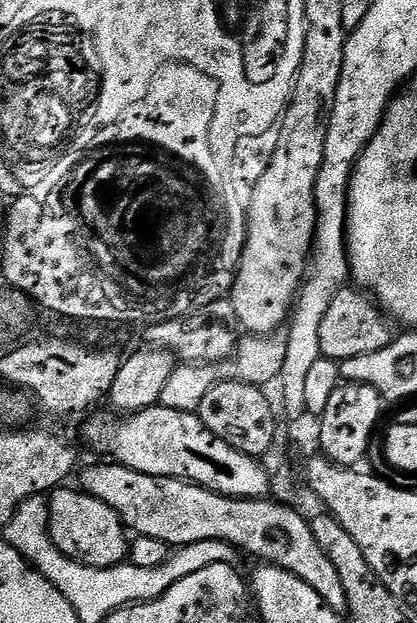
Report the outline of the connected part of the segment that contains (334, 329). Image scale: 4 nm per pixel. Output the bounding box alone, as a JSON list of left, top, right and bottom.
[318,287,393,363]

